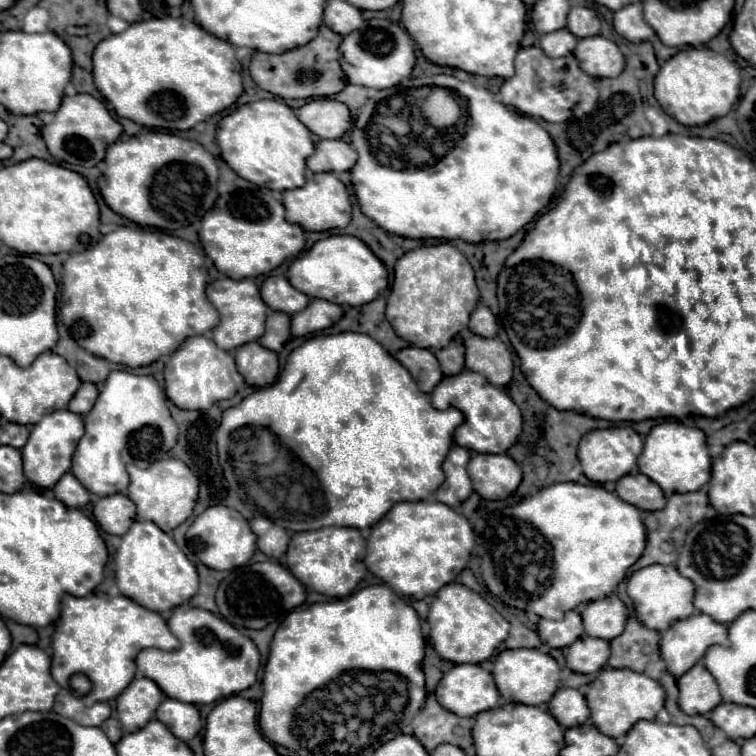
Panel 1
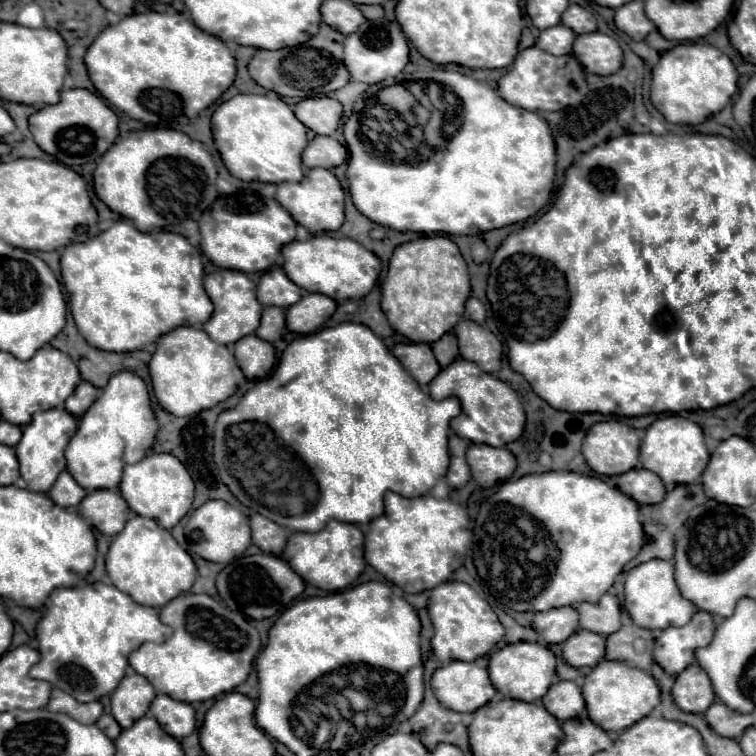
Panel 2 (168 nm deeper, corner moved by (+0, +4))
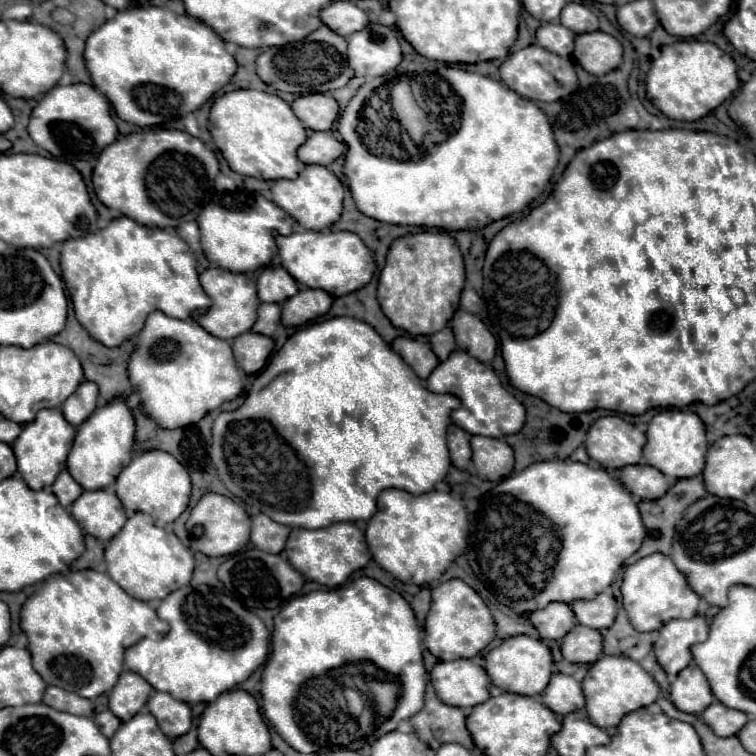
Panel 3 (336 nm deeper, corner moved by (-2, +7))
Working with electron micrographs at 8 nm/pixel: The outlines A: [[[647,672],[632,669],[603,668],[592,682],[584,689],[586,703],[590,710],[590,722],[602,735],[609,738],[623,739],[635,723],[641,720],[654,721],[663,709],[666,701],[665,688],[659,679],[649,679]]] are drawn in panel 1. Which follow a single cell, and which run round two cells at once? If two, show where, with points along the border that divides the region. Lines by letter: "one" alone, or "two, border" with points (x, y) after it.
A: one

